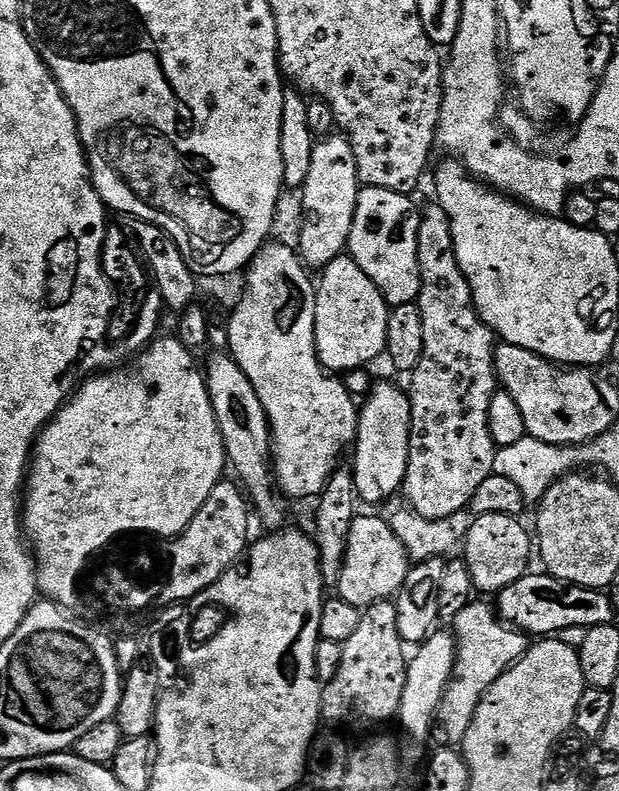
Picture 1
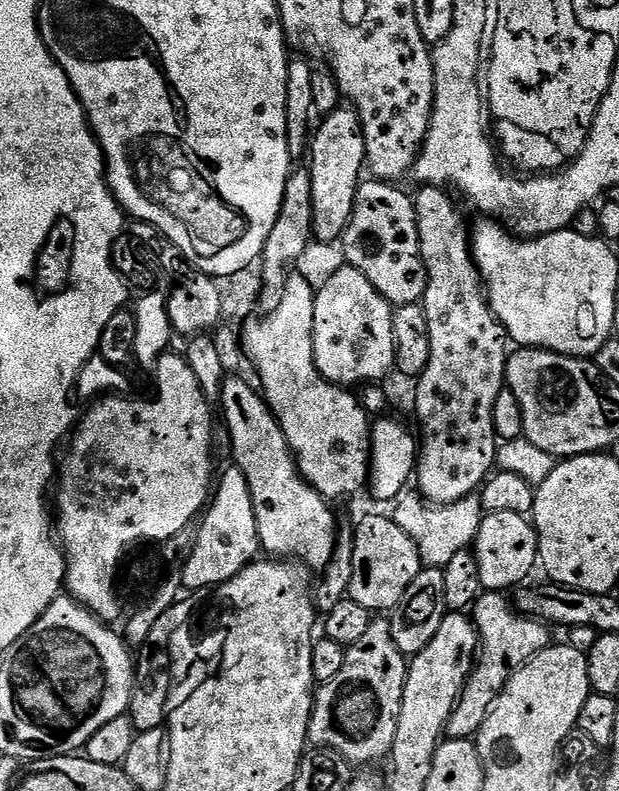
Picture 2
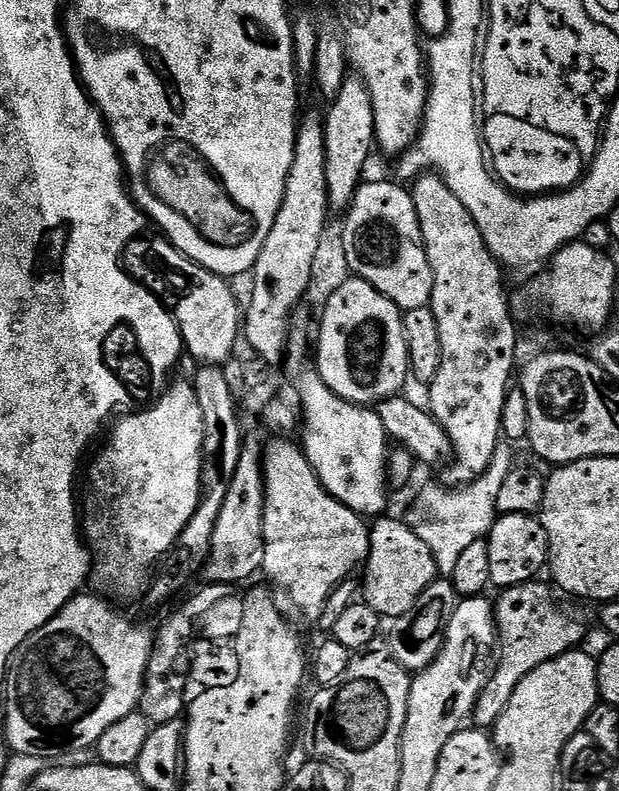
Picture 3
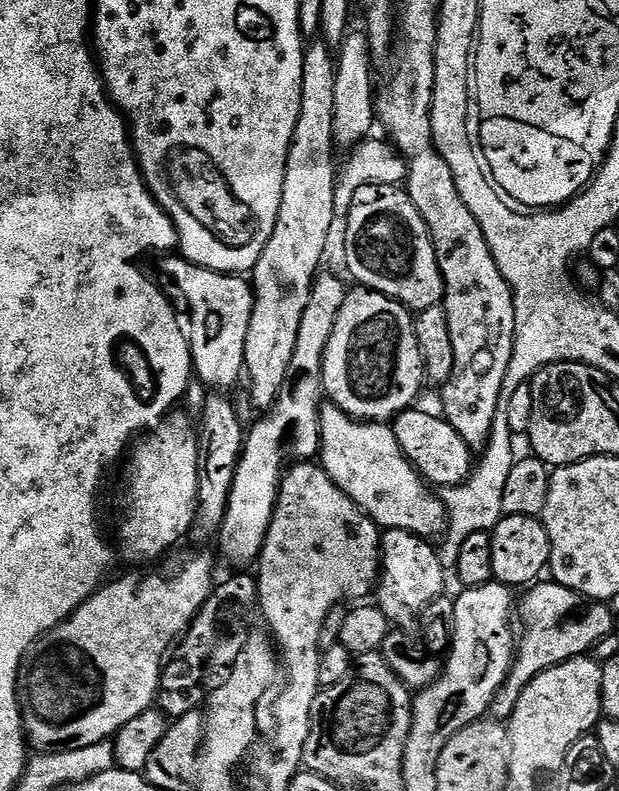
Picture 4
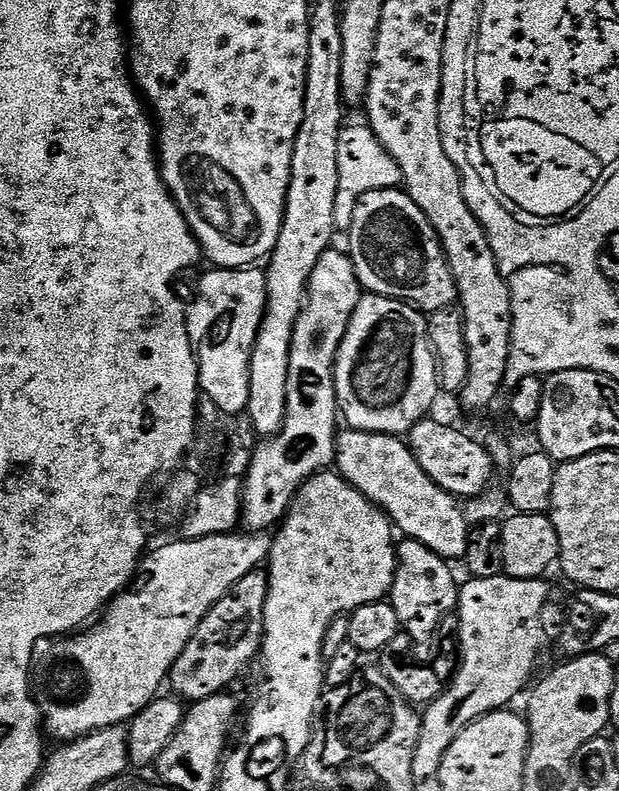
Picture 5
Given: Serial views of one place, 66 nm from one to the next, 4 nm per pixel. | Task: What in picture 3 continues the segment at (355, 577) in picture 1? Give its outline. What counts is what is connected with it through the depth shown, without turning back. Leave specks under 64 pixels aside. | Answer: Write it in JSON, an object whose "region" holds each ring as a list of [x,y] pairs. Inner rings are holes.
{"region":[[[377,519],[368,534],[370,550],[366,567],[363,569],[365,572],[364,584],[362,580],[362,600],[382,618],[404,618],[418,602],[422,590],[426,590],[426,586],[430,586],[432,581],[437,579],[436,563],[434,554],[430,554],[430,546],[426,546],[426,542],[422,542],[418,534],[414,534],[407,522],[403,519],[384,519]]]}

